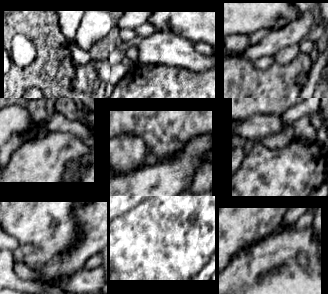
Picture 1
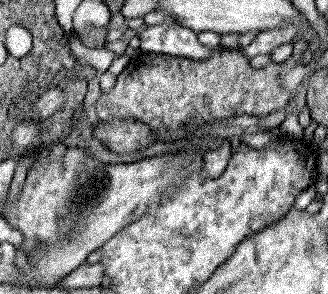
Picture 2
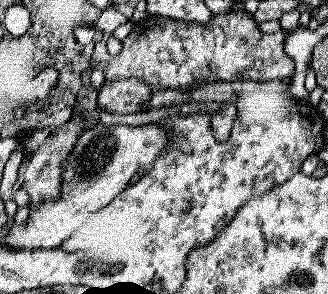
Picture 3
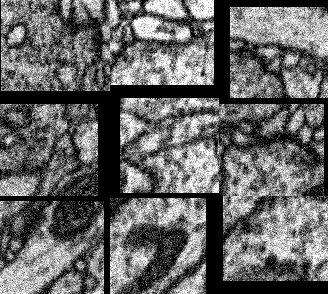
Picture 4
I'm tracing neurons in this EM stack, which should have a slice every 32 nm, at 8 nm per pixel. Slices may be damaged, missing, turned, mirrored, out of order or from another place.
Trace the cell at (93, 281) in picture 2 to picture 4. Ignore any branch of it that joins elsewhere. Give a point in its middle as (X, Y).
(71, 284)

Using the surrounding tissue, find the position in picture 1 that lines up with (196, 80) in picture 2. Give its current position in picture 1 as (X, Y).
(192, 92)

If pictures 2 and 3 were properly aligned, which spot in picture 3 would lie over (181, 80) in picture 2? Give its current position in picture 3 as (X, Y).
(188, 43)

